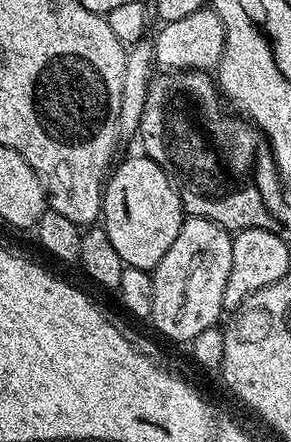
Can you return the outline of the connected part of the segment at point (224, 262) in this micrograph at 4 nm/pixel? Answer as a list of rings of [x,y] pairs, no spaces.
[[[195,217],[185,218],[182,229],[178,229],[178,237],[174,237],[174,245],[166,249],[166,257],[158,261],[152,272],[154,281],[154,309],[152,310],[151,326],[154,325],[168,339],[177,339],[187,344],[198,337],[206,329],[217,326],[216,318],[224,311],[224,294],[226,293],[226,277],[230,277],[230,249],[232,235],[209,219]]]

